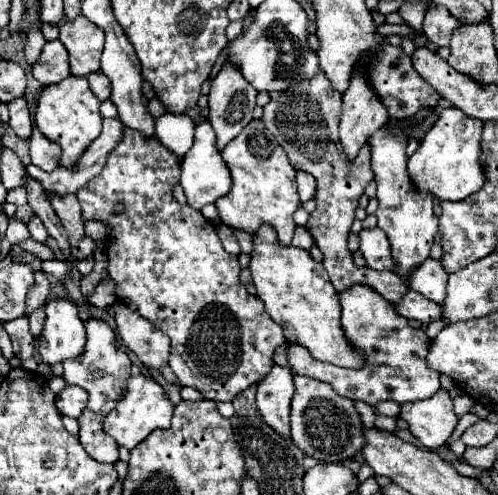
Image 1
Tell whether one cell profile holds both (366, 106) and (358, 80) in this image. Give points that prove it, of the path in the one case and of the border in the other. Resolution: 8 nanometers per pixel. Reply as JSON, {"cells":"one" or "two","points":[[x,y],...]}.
{"cells":"one","points":[[356,93]]}

